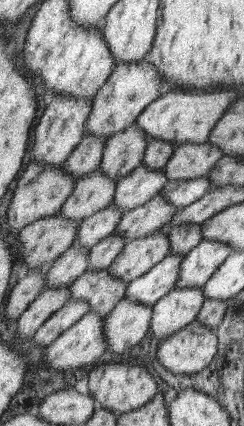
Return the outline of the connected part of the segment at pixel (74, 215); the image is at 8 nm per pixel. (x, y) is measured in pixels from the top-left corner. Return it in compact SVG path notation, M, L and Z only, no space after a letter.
M101 168L97 169L94 173L85 175L77 181L72 195L60 211L61 215L63 215L63 217L69 217L69 219L75 219L77 223L81 223L81 221L86 218L92 217L92 215L99 211L110 207L113 205L117 183L118 181L114 181L111 177L103 173Z

